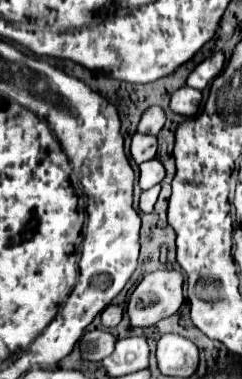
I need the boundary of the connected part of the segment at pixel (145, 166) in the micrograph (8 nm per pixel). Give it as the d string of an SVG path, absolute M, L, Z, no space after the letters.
M151 159L151 161L145 161L139 165L141 173L139 173L139 187L141 191L147 191L151 189L153 185L161 183L161 179L165 177L165 167L161 165L159 159Z

